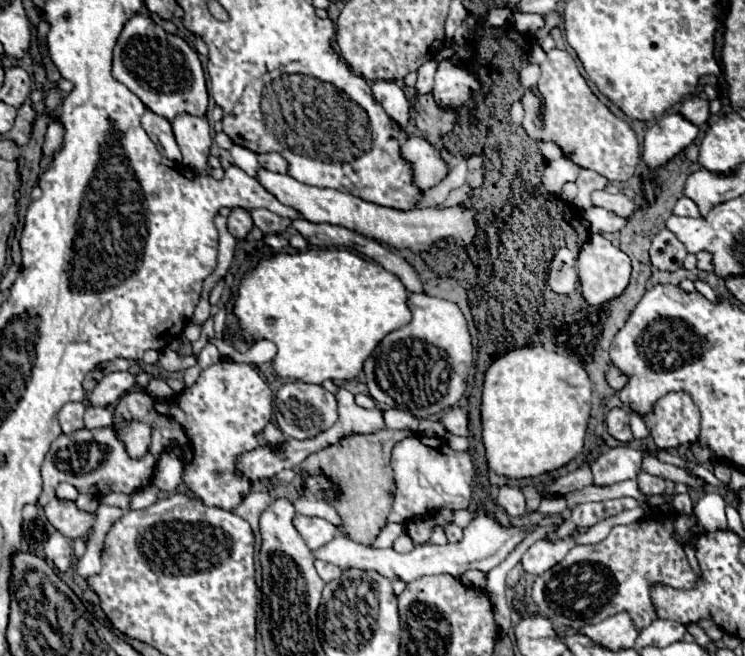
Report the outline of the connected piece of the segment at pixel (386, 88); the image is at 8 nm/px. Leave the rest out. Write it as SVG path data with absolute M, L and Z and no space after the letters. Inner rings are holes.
M376 80L372 84L372 92L376 96L376 100L382 104L382 108L388 112L388 116L398 122L398 126L406 126L408 122L408 112L410 112L410 102L406 98L406 94L402 92L402 88L396 82L388 82L388 80Z

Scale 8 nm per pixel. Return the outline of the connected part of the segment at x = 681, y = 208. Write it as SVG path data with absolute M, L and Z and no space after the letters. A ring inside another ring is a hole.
M680 198L674 206L674 214L676 216L698 216L698 206L690 200L690 198Z

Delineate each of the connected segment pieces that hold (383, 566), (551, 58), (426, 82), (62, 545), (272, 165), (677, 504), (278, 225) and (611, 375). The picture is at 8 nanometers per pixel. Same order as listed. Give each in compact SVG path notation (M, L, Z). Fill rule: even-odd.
M476 510L474 520L464 528L462 542L454 542L446 546L422 544L422 546L414 546L414 550L408 554L398 554L394 548L370 548L340 536L328 542L326 546L322 546L320 550L316 550L314 556L324 562L340 566L342 570L350 566L362 568L362 570L376 570L386 578L400 578L404 582L412 582L418 576L426 576L426 574L450 574L458 578L466 570L480 570L484 574L490 572L492 568L496 568L506 560L506 556L526 538L526 534L528 532L522 526L512 526L512 524L502 526L492 516L488 516L486 510Z
M550 50L548 58L540 64L540 80L538 80L538 94L542 98L542 106L540 106L540 134L542 138L538 140L552 140L556 142L564 154L576 162L582 168L590 168L598 174L602 174L604 178L608 178L610 182L624 182L628 178L634 176L636 164L640 160L640 150L638 150L638 140L634 130L620 118L616 118L588 88L586 80L580 76L576 62L572 60L572 56L566 50Z
M432 58L428 62L424 62L420 68L418 68L418 80L416 80L416 90L420 94L428 94L432 92L432 86L434 86L434 74L436 74L436 68L438 68L438 62Z
M54 532L46 546L44 546L44 552L46 552L46 558L60 570L68 570L72 566L72 544L68 538L64 538L60 532Z
M268 152L268 154L260 154L258 156L258 162L262 168L268 168L272 172L278 172L278 174L286 174L288 172L288 162L282 154L278 152Z
M688 493L676 495L672 506L679 514L691 514L693 512L692 500Z
M252 210L252 220L254 220L254 226L258 226L264 234L284 234L292 220L290 218L282 218L270 210Z
M611 366L610 369L607 372L606 379L608 383L615 389L615 390L621 390L625 385L626 382L628 382L628 377L624 376L618 368L615 366Z

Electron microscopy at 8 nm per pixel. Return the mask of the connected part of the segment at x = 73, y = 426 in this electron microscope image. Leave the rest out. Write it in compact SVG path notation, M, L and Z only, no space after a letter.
M66 404L60 414L60 426L64 434L72 434L74 430L84 428L84 404Z

